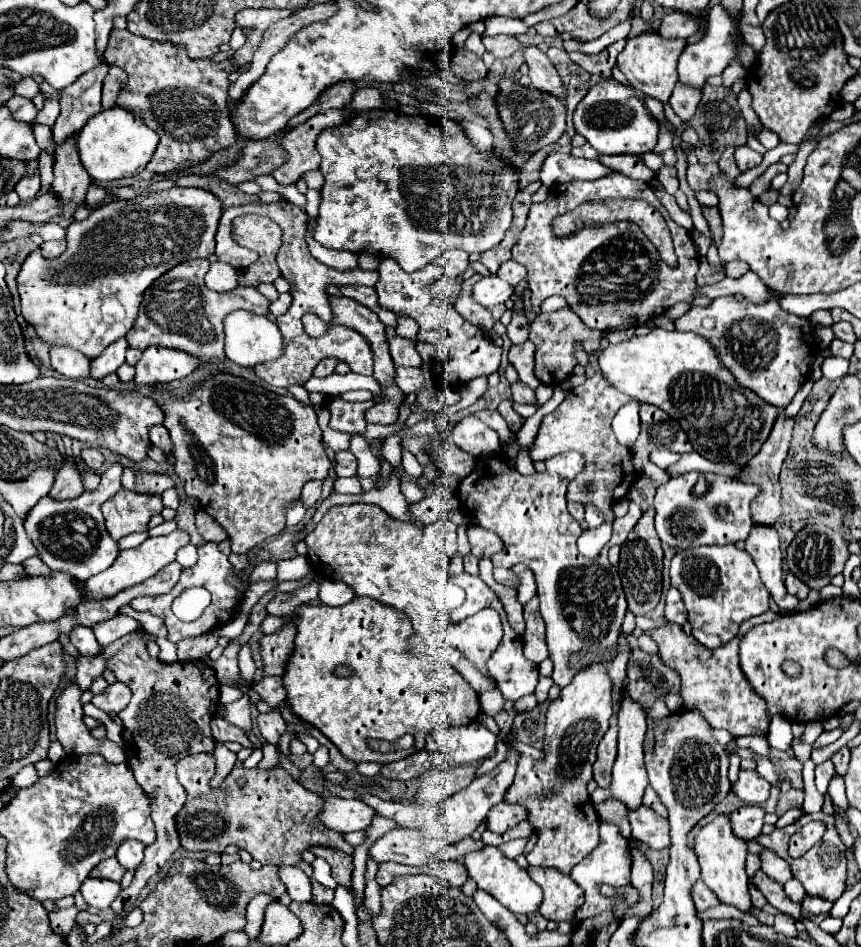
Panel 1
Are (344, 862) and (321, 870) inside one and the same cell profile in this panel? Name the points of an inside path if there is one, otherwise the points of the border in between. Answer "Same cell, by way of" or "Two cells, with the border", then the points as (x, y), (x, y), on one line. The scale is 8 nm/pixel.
Two cells, with the border (316, 856), (322, 857), (323, 859), (325, 859), (327, 863), (329, 863), (332, 869), (332, 876), (335, 878), (335, 881), (337, 881), (338, 884)

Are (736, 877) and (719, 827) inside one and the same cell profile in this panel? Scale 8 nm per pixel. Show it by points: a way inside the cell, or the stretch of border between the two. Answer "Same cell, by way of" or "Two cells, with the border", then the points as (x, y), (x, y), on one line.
Same cell, by way of (716, 843)

